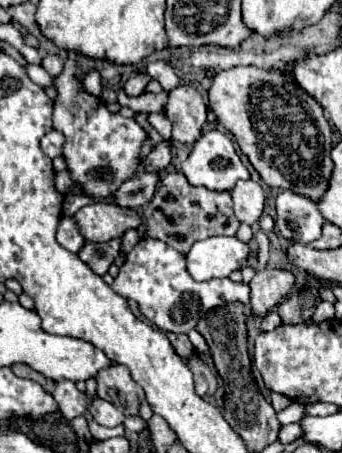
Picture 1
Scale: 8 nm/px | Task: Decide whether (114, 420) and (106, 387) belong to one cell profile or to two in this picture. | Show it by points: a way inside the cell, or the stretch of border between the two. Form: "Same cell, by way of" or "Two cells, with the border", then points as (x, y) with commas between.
Two cells, with the border (96, 379), (97, 394), (103, 400), (109, 401), (111, 402), (111, 404), (114, 404), (117, 408), (120, 408), (126, 417)

